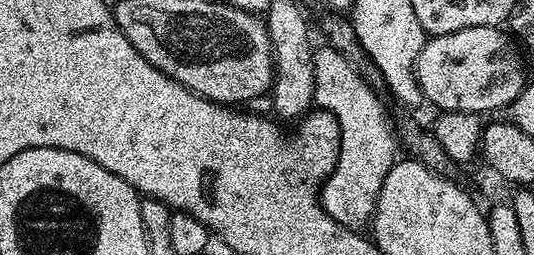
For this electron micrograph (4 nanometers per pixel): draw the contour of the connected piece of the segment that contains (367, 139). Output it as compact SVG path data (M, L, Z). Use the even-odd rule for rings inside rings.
M314 54L313 97L320 110L329 111L335 121L339 121L341 148L335 169L329 175L329 180L321 185L321 204L332 219L339 221L339 225L361 229L364 223L366 226L372 220L373 212L377 209L383 181L398 158L399 139L393 136L393 127L385 116L380 97L360 79L360 73L348 63L350 60L345 57L333 60L334 56L329 55Z

